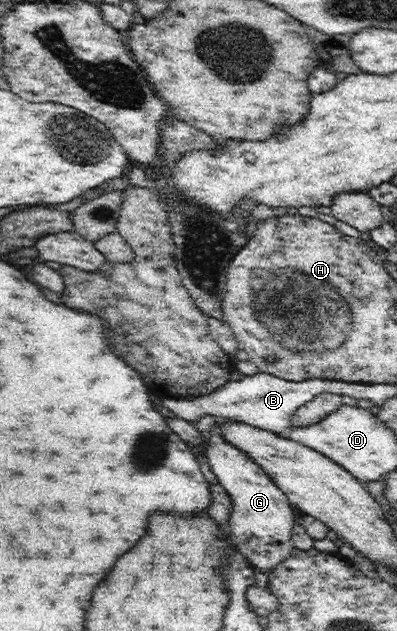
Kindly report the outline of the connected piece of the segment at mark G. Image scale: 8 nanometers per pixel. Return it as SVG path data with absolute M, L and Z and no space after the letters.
M216 418L216 424L210 429L210 441L204 449L206 459L211 470L218 478L222 487L226 488L227 495L231 499L230 514L227 515L227 526L229 538L232 538L233 546L238 550L251 564L259 568L264 574L268 575L274 570L281 561L290 557L293 548L293 525L294 513L292 504L287 500L286 494L271 480L266 472L246 452L239 451L236 447L231 447L228 441L224 441L218 432L217 425L226 422L227 418Z

